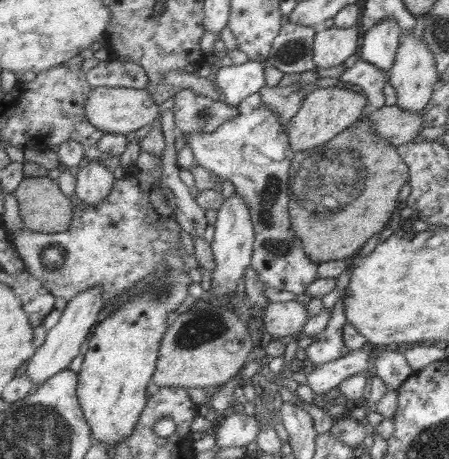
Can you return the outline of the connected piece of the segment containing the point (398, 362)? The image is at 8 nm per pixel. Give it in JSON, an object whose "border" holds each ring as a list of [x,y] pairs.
{"border":[[[381,347],[375,360],[376,376],[381,378],[384,390],[397,390],[403,381],[414,373],[405,358],[395,347]]]}

